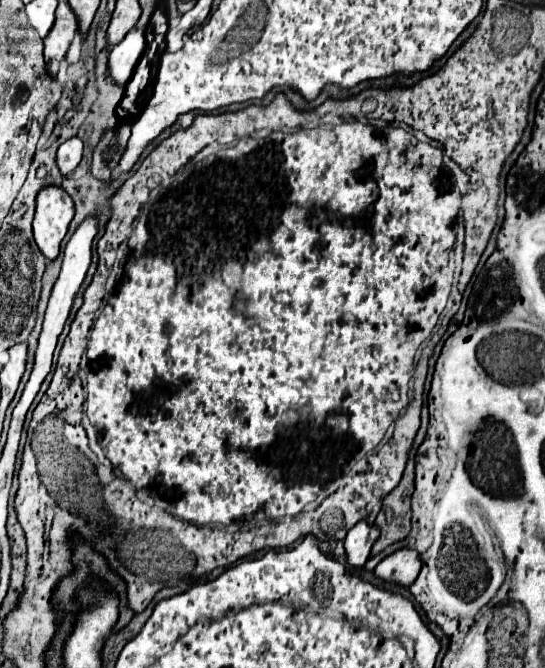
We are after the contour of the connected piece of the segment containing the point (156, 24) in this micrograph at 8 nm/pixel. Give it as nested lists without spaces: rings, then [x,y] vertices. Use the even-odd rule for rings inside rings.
[[[157,8],[154,12],[150,23],[145,29],[145,36],[147,40],[147,46],[154,42],[154,39],[159,34],[165,34],[168,31],[168,17],[164,11],[164,8]]]

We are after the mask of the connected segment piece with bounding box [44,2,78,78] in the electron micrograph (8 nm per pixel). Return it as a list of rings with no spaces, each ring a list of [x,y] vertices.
[[[60,2],[58,6],[58,18],[54,22],[54,30],[50,30],[50,38],[44,40],[44,60],[46,60],[46,72],[56,78],[60,62],[66,58],[66,52],[72,44],[72,38],[76,34],[78,20],[74,18],[74,12],[66,2]]]

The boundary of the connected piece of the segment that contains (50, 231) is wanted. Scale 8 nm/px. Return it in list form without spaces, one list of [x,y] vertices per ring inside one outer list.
[[[48,186],[36,198],[34,242],[48,260],[56,260],[60,242],[74,218],[74,202],[60,186]]]

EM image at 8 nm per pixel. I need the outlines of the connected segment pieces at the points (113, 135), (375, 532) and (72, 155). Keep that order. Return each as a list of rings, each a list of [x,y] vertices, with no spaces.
[[[120,124],[116,130],[108,130],[102,140],[98,142],[92,158],[92,176],[96,180],[108,180],[112,168],[118,164],[122,150],[130,136],[130,124]]]
[[[360,520],[354,528],[346,534],[346,554],[350,566],[364,566],[368,560],[368,554],[372,550],[372,544],[378,540],[380,530],[376,524],[368,524],[366,520]]]
[[[76,136],[66,140],[64,144],[60,144],[60,148],[58,148],[58,168],[64,176],[70,174],[70,170],[74,170],[80,164],[80,158],[82,158],[82,142]]]

